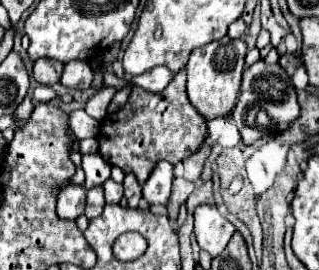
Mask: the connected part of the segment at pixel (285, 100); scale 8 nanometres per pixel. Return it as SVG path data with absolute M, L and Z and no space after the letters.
M258 61L254 63L252 67L246 67L244 73L242 73L242 89L240 89L240 95L238 95L238 103L236 107L232 109L232 117L234 117L234 123L242 135L242 141L246 145L252 145L254 141L258 141L262 135L266 135L266 131L258 129L254 125L254 119L256 119L256 113L258 111L266 111L272 119L272 125L276 127L278 133L286 131L288 125L292 121L298 119L298 113L300 113L300 107L298 107L298 99L296 99L296 89L292 85L292 79L290 75L276 63L276 65L268 65L266 61Z

